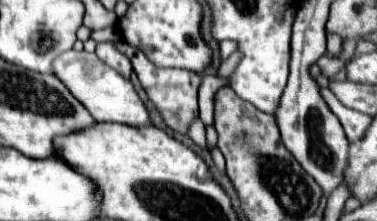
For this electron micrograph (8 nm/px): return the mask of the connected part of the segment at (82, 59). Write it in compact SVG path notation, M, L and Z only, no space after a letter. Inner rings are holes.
M67 51L59 55L53 61L53 75L65 83L69 91L73 91L73 97L85 105L85 109L97 117L97 121L115 121L115 123L125 123L125 125L151 125L149 113L145 111L145 105L141 103L139 95L133 89L133 83L123 79L115 69L105 65L95 53L87 51Z

